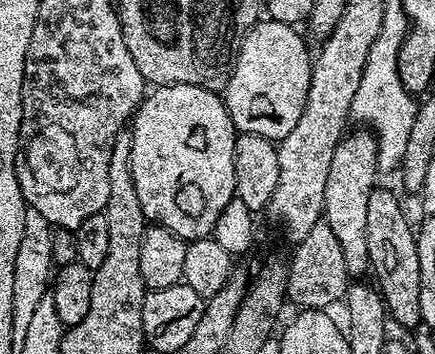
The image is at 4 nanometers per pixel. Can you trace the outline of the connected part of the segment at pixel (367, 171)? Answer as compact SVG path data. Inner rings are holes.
M365 129L346 134L337 142L335 157L331 157L331 169L327 169L327 189L323 192L325 213L323 221L331 225L335 238L343 249L343 261L347 261L350 276L361 277L370 270L367 253L367 197L378 186L377 140Z

